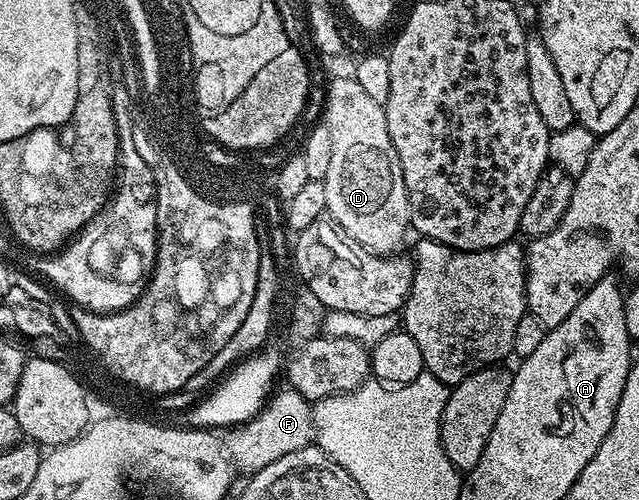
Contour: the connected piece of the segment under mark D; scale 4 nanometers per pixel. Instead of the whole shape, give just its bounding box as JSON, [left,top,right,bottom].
[322,73,411,254]

